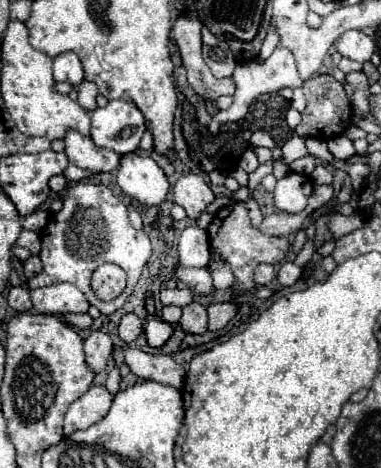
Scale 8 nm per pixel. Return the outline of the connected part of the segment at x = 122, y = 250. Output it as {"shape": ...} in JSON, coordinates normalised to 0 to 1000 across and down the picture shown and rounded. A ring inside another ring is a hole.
{"shape":[[[202,391],[197,400],[181,400],[171,408],[165,447],[134,459],[123,485],[108,494],[102,549],[113,558],[113,579],[76,596],[76,618],[144,605],[192,605],[223,626],[239,652],[249,652],[270,673],[291,673],[333,647],[375,571],[386,566],[391,545],[396,545],[391,506],[375,494],[349,489],[333,464],[333,442],[297,417],[297,408],[276,395]],[[270,562],[302,562],[323,571],[323,579],[333,583],[333,613],[297,643],[255,639],[239,618],[239,588]]]}

